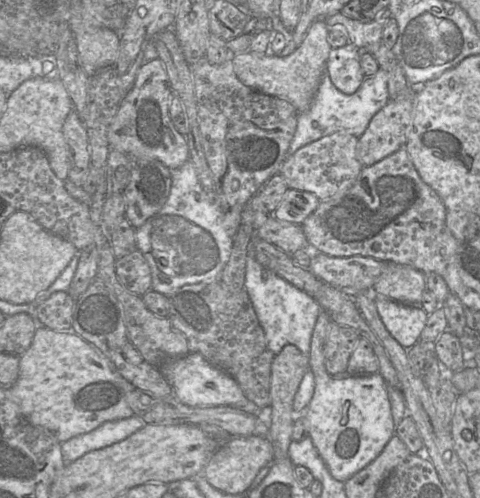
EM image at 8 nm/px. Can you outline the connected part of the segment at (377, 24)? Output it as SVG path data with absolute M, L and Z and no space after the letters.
M387 8L369 23L347 17L341 12L324 18L328 27L342 26L348 40L361 51L371 45L382 43L382 33L387 21L391 18L391 12Z

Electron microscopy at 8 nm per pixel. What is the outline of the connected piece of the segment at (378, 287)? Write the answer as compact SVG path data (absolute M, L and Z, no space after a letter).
M388 262L371 290L372 295L404 305L420 305L425 279L423 272L411 266Z

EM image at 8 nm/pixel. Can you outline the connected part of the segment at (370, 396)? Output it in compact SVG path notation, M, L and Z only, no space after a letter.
M322 310L315 323L309 351L309 366L315 377L315 390L301 415L331 475L345 482L382 452L396 433L396 428L388 397L389 385L380 373L337 378L326 371L324 345L330 323L329 314Z

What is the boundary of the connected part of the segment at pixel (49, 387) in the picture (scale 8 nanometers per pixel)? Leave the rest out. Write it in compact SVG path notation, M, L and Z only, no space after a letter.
M43 327L36 329L31 345L19 356L19 375L10 391L17 398L26 421L63 443L74 436L94 430L104 422L134 415L127 404L127 394L132 387L120 375L111 359L81 336Z

